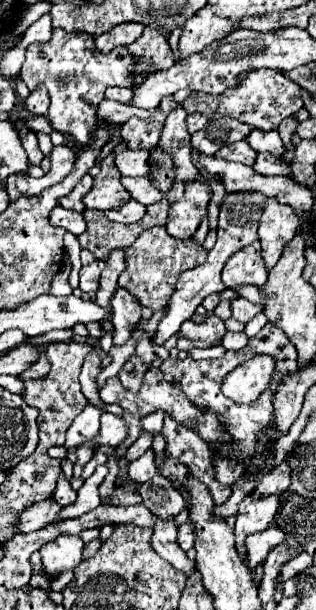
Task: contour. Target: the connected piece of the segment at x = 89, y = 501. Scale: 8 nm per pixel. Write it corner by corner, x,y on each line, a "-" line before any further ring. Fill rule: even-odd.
98,465
96,471
84,481
82,489
78,491
78,499
68,505
58,519
70,519
70,517
78,517
84,515
92,509
96,509
100,505
100,495
98,495
98,485
102,483
102,479
108,475
108,467
106,465

